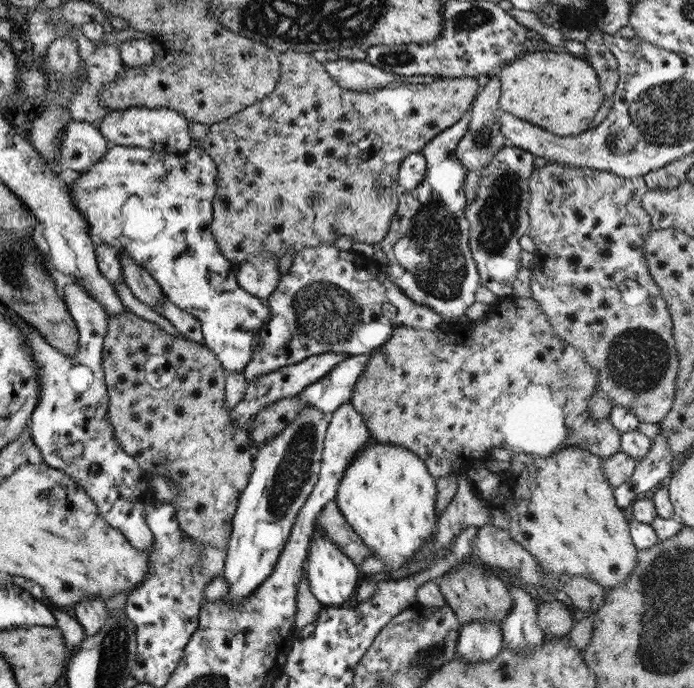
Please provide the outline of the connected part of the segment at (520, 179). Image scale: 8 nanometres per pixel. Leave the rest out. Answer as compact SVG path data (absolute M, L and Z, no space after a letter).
M505 145L481 169L477 195L468 201L465 218L469 224L468 247L477 269L478 280L497 298L511 293L511 282L520 269L521 249L517 240L527 234L526 207L530 201L527 179L533 174L534 156L511 145Z

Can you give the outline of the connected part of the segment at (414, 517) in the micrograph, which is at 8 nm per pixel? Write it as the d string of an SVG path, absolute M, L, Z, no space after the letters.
M372 440L371 445L361 448L353 456L353 460L349 460L349 466L341 474L335 502L347 524L363 540L369 552L383 562L383 568L389 573L407 564L413 558L413 554L421 550L421 546L436 534L435 522L438 516L435 511L435 494L437 489L435 489L434 477L427 472L421 458L417 458L413 452L405 448L380 444Z

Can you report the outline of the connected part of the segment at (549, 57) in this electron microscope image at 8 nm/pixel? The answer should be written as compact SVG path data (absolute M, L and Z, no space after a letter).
M525 52L495 73L499 79L498 108L555 136L573 136L585 130L604 100L595 71L587 61L569 53Z

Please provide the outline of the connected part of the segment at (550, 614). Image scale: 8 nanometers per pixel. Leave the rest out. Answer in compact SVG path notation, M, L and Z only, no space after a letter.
M551 600L537 605L535 624L544 638L566 637L572 622L571 616L559 601Z

